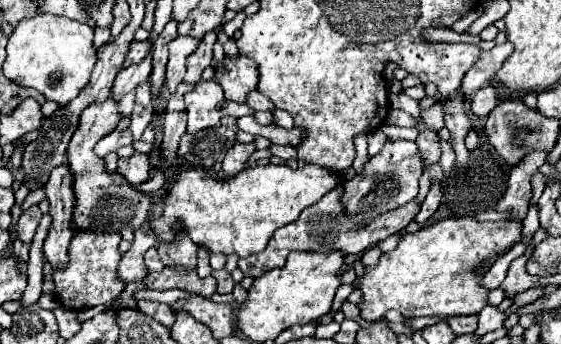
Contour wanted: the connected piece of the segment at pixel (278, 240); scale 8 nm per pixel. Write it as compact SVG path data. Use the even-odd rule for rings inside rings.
M337 187L337 189L329 191L327 195L323 195L323 199L319 203L303 209L303 213L299 215L299 219L295 223L275 231L275 235L265 251L261 251L259 255L251 255L247 259L239 259L239 269L247 277L259 277L275 267L283 267L283 263L291 251L333 251L333 249L339 249L345 255L359 255L363 249L367 249L367 245L387 239L389 235L407 227L413 221L413 217L419 213L419 201L409 201L407 205L397 207L377 219L371 219L371 221L363 221L363 223L347 221L343 215L343 207L339 205L341 195L343 195L343 187Z

